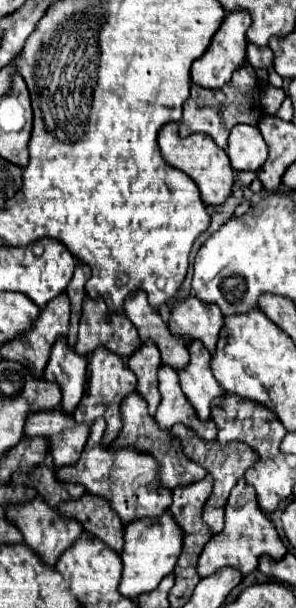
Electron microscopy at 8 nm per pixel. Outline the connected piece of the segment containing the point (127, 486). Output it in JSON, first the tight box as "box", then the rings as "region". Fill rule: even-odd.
{"box":[57,419,171,525],"region":[[[99,419],[89,433],[81,459],[73,467],[63,467],[57,473],[57,479],[63,483],[83,485],[89,495],[97,495],[109,501],[111,509],[119,515],[121,523],[127,525],[137,519],[161,517],[171,505],[171,491],[157,485],[157,461],[149,455],[137,453],[133,449],[117,449],[109,451],[101,447],[101,437],[105,431],[105,419]]]}

